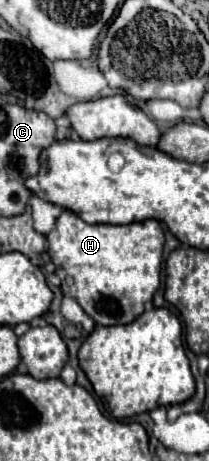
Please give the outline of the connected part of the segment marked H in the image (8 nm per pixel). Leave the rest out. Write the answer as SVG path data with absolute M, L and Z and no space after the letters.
M65 210L47 234L47 254L55 264L55 274L61 278L63 294L75 298L95 324L129 324L143 314L145 304L159 288L161 234L157 220L131 222L127 226L87 224L77 214Z

